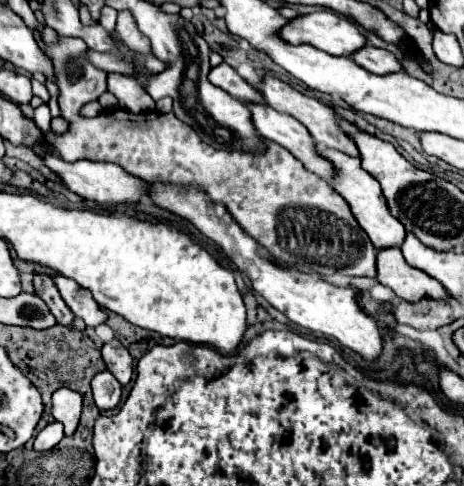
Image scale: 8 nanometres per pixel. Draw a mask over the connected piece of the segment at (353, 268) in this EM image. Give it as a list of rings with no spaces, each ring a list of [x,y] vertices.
[[[62,37],[48,45],[48,57],[54,65],[56,75],[56,87],[60,91],[58,104],[62,109],[62,117],[70,121],[70,129],[62,135],[48,131],[44,133],[44,141],[50,143],[58,155],[64,161],[78,161],[78,159],[90,159],[90,161],[110,161],[120,165],[126,173],[146,179],[146,181],[166,181],[174,185],[200,185],[214,201],[220,201],[228,207],[232,217],[246,229],[250,237],[254,237],[258,243],[262,243],[278,261],[296,265],[300,271],[308,273],[320,273],[320,275],[354,275],[354,277],[376,277],[376,251],[372,249],[372,241],[366,237],[366,233],[360,229],[360,225],[354,221],[354,215],[350,213],[350,207],[330,185],[320,179],[318,175],[304,169],[304,165],[290,155],[284,147],[280,147],[274,141],[262,139],[266,149],[258,153],[246,153],[246,151],[216,151],[214,147],[206,145],[200,136],[190,125],[178,121],[174,113],[140,113],[134,115],[124,109],[116,109],[110,113],[100,113],[94,119],[80,117],[80,109],[98,99],[106,91],[106,71],[96,69],[86,59],[86,43],[82,39]]]

